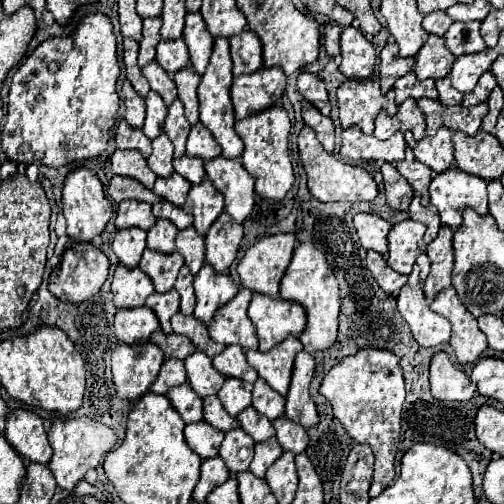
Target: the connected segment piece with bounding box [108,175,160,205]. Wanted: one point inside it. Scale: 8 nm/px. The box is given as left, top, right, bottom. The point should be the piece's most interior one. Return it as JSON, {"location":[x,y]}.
{"location":[120,188]}

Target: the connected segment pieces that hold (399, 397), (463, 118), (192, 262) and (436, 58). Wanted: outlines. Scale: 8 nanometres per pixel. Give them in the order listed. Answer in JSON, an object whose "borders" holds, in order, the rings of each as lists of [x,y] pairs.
{"borders":[[[[364,349],[358,351],[352,357],[342,359],[338,365],[334,365],[326,375],[324,381],[320,385],[320,395],[324,395],[328,399],[328,403],[332,405],[334,417],[344,425],[346,433],[356,441],[356,443],[366,443],[370,445],[376,461],[374,461],[374,481],[382,483],[384,487],[388,487],[396,475],[394,471],[394,457],[396,457],[396,449],[398,449],[398,437],[400,437],[400,415],[402,415],[402,403],[406,397],[404,391],[404,377],[398,365],[398,357],[392,355],[390,351],[384,349]]],[[[420,99],[420,111],[426,117],[426,133],[436,135],[440,127],[448,127],[450,131],[462,131],[466,135],[476,135],[480,131],[482,117],[488,113],[488,103],[480,103],[476,107],[444,107],[440,101],[434,99]]],[[[186,227],[182,231],[178,231],[176,237],[176,251],[180,255],[184,255],[186,265],[190,267],[192,275],[198,273],[198,269],[204,265],[206,257],[204,257],[204,235],[196,233],[194,227]]],[[[428,35],[422,49],[416,55],[416,77],[422,79],[440,79],[450,73],[450,67],[454,63],[454,55],[446,49],[444,39],[438,35]]]]}

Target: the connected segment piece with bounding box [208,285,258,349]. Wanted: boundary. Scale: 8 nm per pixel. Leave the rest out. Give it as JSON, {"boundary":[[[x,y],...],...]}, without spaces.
{"boundary":[[[240,285],[240,291],[236,293],[236,297],[228,303],[224,303],[216,315],[214,321],[210,321],[208,331],[210,337],[218,343],[224,345],[242,345],[244,349],[258,349],[258,337],[256,337],[256,329],[250,321],[250,317],[246,315],[248,303],[252,299],[252,291],[244,289]]]}

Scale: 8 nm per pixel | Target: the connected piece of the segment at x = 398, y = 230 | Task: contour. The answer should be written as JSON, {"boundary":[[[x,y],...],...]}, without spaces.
{"boundary":[[[412,219],[396,223],[388,233],[388,265],[402,273],[410,275],[416,257],[422,253],[422,237],[426,227]]]}

